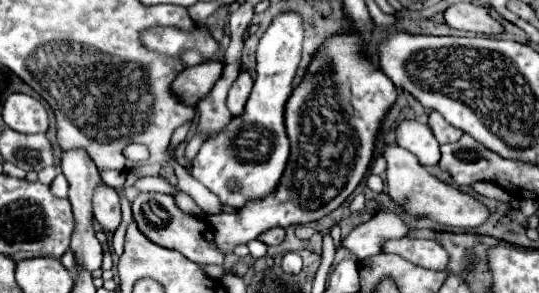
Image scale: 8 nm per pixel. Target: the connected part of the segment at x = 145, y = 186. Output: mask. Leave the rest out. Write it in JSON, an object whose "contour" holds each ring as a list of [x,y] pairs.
{"contour":[[[151,176],[139,179],[134,185],[140,192],[164,193],[175,197],[176,188],[166,183],[161,177]]]}

